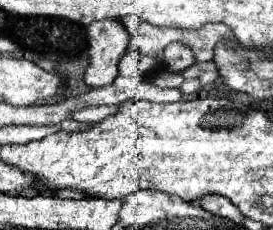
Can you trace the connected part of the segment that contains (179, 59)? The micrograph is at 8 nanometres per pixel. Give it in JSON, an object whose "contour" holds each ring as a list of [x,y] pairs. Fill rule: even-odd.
{"contour":[[[172,42],[164,54],[162,54],[162,60],[164,60],[164,66],[168,70],[174,70],[174,72],[180,72],[180,70],[186,70],[190,68],[196,60],[194,60],[194,54],[188,46],[180,44],[180,42]]]}

